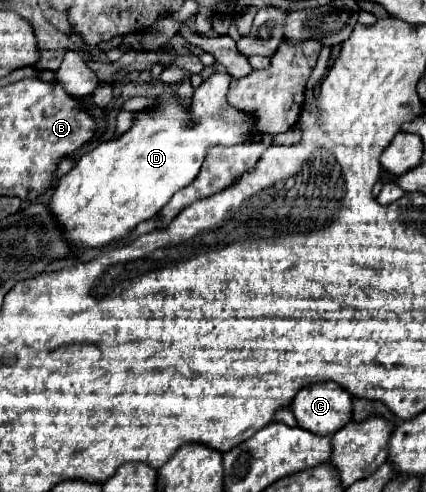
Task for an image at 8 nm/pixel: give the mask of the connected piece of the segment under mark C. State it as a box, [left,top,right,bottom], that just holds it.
[293,381,353,435]

